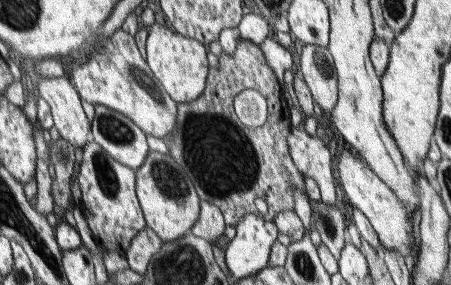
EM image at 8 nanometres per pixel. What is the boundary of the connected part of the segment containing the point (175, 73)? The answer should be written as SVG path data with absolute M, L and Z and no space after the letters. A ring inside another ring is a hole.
M149 25L147 27L147 41L145 41L145 59L153 69L153 75L161 79L161 87L175 99L175 101L193 101L197 99L207 85L207 61L205 61L205 47L189 37L183 37L175 31L165 29L163 25Z

